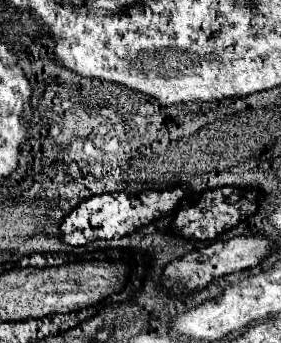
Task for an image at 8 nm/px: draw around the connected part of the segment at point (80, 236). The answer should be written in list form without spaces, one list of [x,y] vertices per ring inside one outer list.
[[[175,187],[169,191],[147,191],[137,195],[125,195],[125,193],[103,193],[85,199],[79,203],[61,223],[61,237],[65,245],[71,247],[83,247],[89,245],[95,239],[117,239],[127,233],[133,233],[137,227],[151,223],[153,219],[167,215],[177,209],[179,201],[187,195],[187,189]]]

